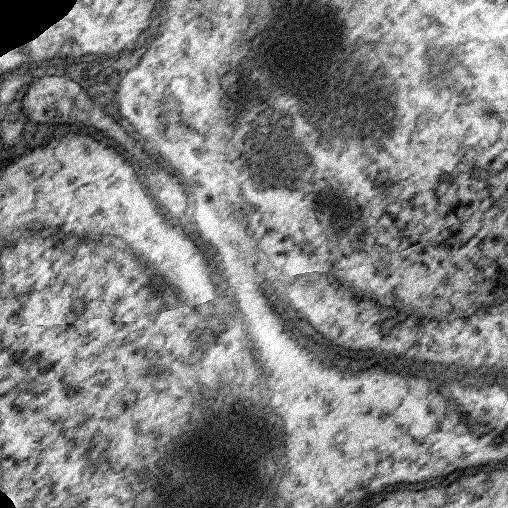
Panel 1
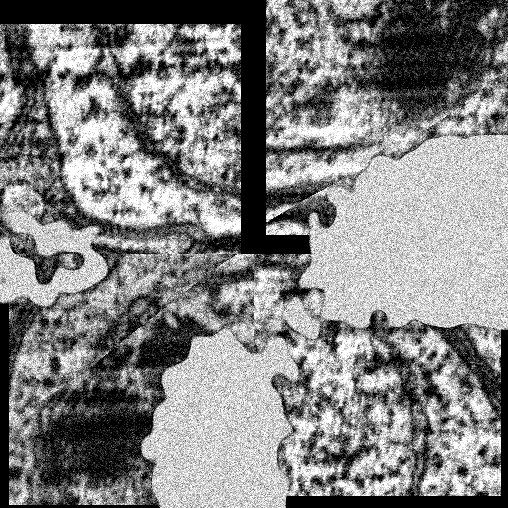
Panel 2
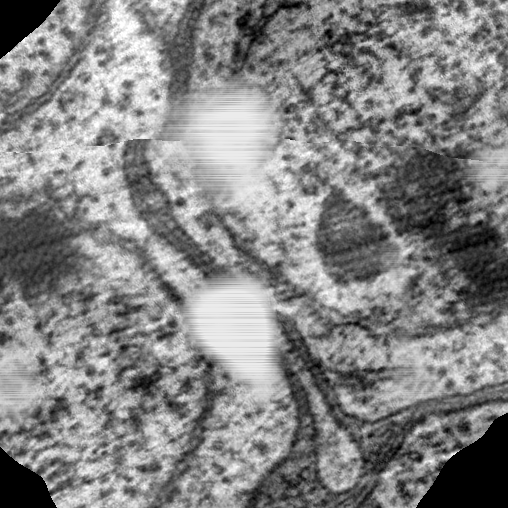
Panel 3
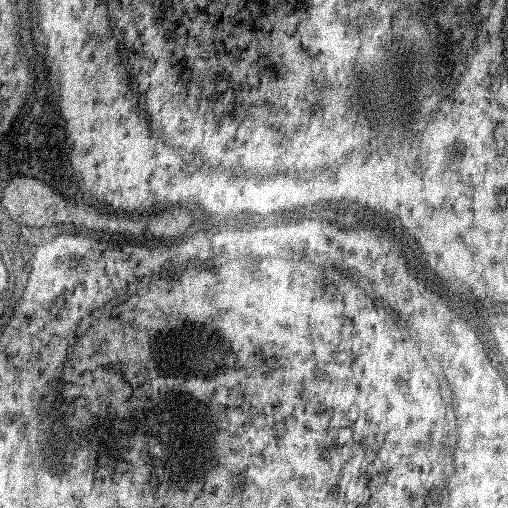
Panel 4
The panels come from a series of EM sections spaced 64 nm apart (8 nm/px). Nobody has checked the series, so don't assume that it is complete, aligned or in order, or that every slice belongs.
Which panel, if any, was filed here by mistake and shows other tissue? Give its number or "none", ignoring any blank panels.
none

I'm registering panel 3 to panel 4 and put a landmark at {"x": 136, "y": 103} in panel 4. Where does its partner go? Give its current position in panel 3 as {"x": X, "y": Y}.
{"x": 194, "y": 439}

